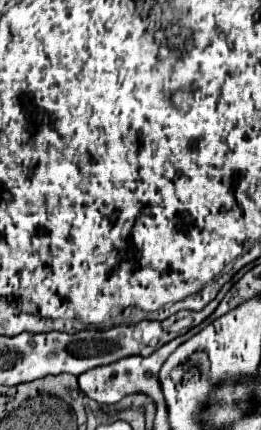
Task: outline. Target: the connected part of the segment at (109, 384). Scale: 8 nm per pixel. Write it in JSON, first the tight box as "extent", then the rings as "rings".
{"extent":[79,338,179,410],"rings":[[[175,338],[173,342],[161,346],[159,350],[155,350],[151,356],[147,358],[137,358],[137,356],[129,356],[123,358],[121,362],[109,364],[109,366],[99,366],[93,370],[87,370],[85,374],[79,376],[79,386],[81,390],[95,402],[103,402],[103,404],[115,404],[119,402],[123,396],[129,394],[145,394],[151,398],[151,402],[155,404],[155,408],[159,410],[163,406],[163,394],[157,382],[157,372],[163,366],[163,362],[169,358],[169,354],[175,350],[175,346],[179,346],[179,338]]]}

